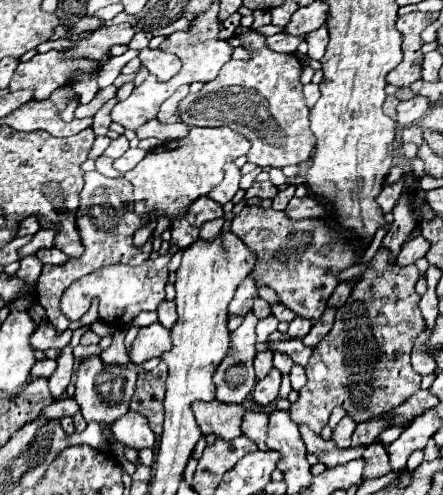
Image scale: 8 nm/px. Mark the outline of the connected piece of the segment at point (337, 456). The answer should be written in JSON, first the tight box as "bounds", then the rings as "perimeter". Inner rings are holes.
{"bounds":[299,426,366,468],"perimeter":[[[299,426],[299,430],[301,430],[301,436],[307,444],[307,452],[315,454],[319,458],[319,462],[325,464],[327,468],[335,468],[339,464],[347,464],[353,458],[359,458],[366,448],[364,446],[346,449],[335,448],[331,440],[323,440],[321,436],[313,434],[309,430],[309,426]]]}

